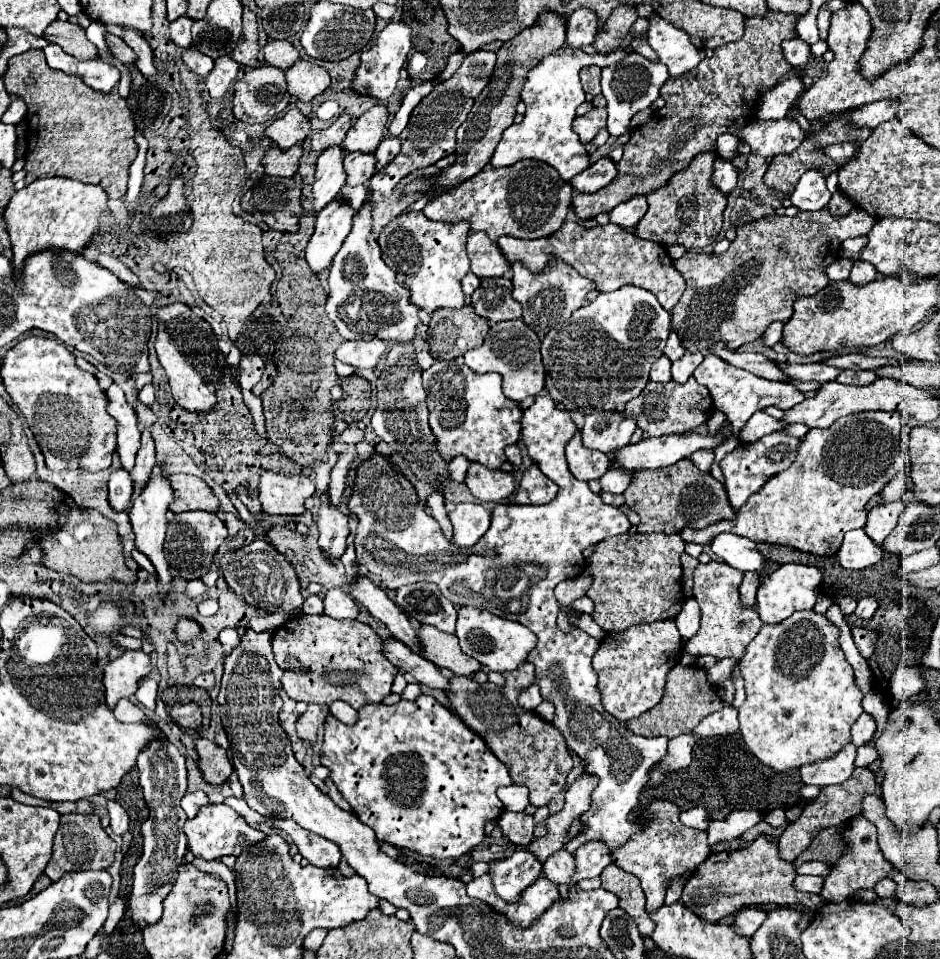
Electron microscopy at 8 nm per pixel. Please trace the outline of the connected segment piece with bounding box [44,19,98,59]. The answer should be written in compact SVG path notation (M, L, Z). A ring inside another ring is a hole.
M56 19L54 23L46 27L44 39L60 45L68 55L74 55L76 59L96 59L98 57L96 47L86 39L86 33L78 29L76 23Z

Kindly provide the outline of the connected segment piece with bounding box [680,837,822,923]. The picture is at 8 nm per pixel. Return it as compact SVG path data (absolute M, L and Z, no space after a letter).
M758 837L748 849L712 853L704 863L700 863L700 867L686 881L680 903L710 923L720 921L742 905L804 905L812 912L818 911L822 906L822 897L796 891L794 877L796 871L792 863L784 863L778 857L778 847L766 837Z

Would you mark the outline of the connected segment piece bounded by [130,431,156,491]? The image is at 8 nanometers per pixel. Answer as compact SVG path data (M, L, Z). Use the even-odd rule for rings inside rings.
M142 431L142 447L140 447L138 455L136 455L134 469L130 471L130 477L132 477L132 483L134 483L136 491L142 491L146 487L146 483L150 481L154 465L156 463L154 463L154 443L152 443L152 437L148 435L148 431Z

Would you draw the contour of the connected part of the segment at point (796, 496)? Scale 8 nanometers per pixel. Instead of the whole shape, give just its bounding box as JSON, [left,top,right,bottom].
[682,411,910,557]

